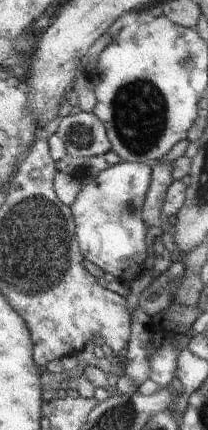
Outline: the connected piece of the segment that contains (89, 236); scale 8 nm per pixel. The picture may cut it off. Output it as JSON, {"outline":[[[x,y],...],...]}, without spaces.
{"outline":[[[123,162],[110,165],[93,181],[85,184],[77,201],[72,205],[78,222],[78,238],[87,261],[95,263],[97,267],[111,273],[120,281],[133,282],[139,277],[140,272],[149,266],[147,257],[151,257],[151,226],[148,226],[143,219],[143,209],[145,209],[145,193],[149,193],[152,179],[153,169],[147,164]]]}

